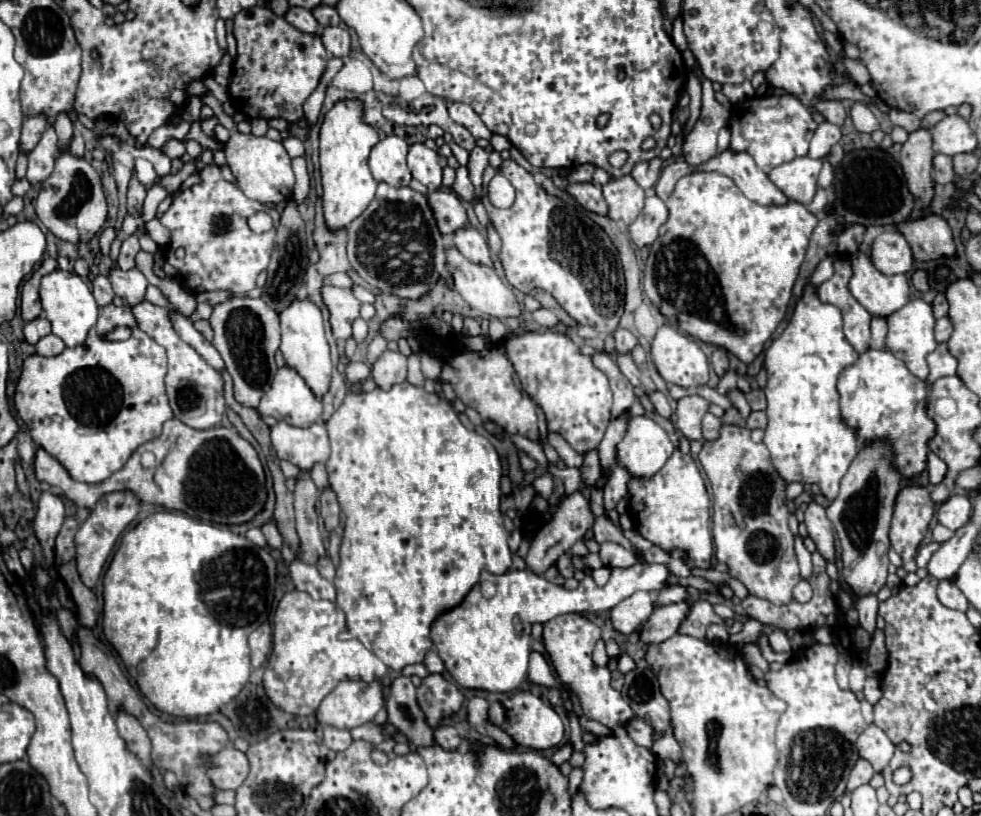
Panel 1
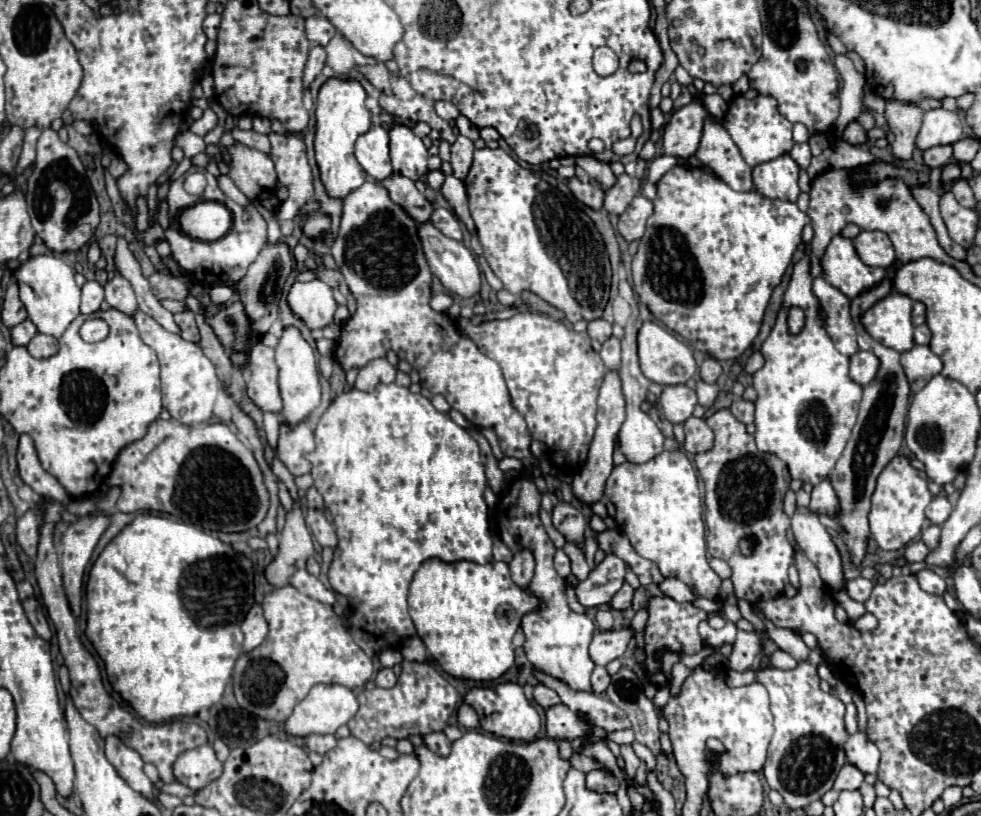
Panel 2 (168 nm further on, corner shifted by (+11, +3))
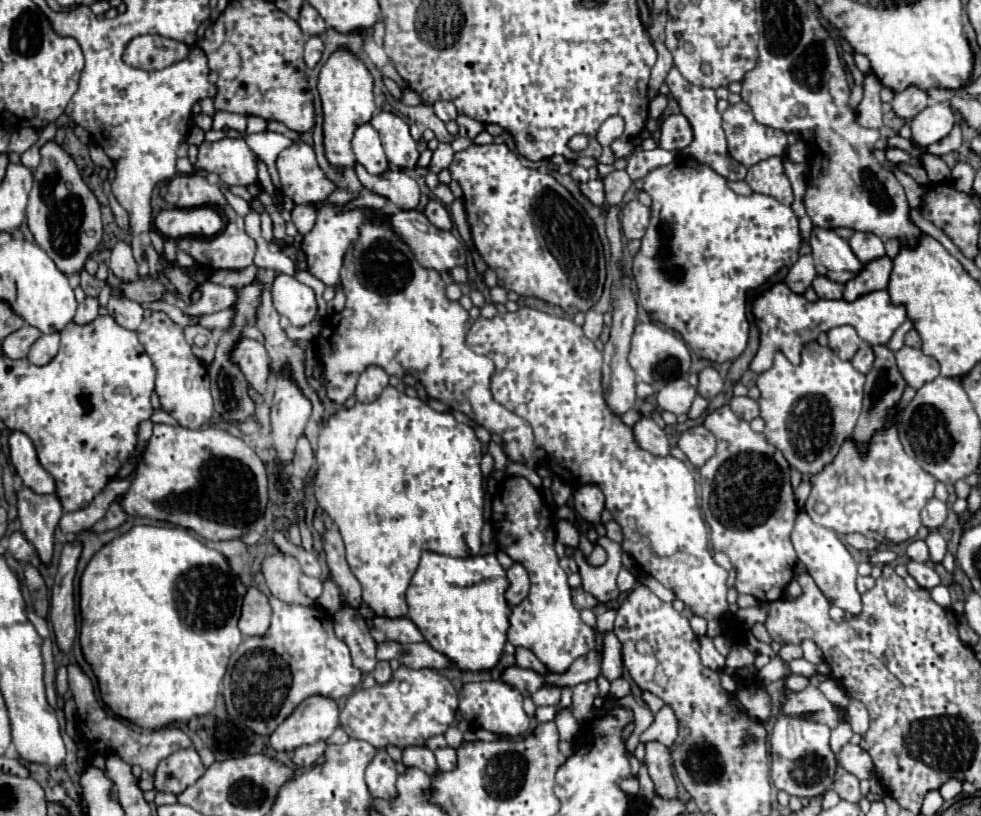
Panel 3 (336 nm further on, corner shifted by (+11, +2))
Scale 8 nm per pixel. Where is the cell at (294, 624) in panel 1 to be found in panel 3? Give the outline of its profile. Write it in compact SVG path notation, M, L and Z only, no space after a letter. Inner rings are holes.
M270 599L272 605L272 623L264 637L244 637L236 653L232 653L226 677L222 681L222 695L226 701L228 715L236 721L252 729L256 735L268 737L294 709L300 701L320 695L332 697L338 701L340 697L348 697L362 681L362 673L352 667L350 649L334 635L332 619L318 607L302 607L290 605L278 599Z

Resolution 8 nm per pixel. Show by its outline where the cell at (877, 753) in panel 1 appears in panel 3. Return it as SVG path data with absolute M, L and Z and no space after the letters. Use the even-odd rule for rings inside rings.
M852 743L844 745L842 751L836 755L836 759L842 769L856 775L858 779L870 779L874 773L874 765L872 765L870 755L864 749L860 749L858 745L852 745Z

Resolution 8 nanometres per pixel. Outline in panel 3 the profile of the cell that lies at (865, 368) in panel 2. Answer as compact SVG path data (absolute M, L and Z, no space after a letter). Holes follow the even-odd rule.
M862 345L856 355L852 357L852 365L860 371L860 373L868 373L872 369L872 363L874 363L874 351L870 345Z

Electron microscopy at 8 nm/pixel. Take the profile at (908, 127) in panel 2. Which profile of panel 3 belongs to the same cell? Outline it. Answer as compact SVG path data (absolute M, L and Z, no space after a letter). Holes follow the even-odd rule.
M910 85L908 89L900 91L894 95L892 101L892 109L896 111L896 115L904 117L904 119L912 119L914 115L918 115L924 107L928 107L928 93L922 89L916 89L916 85Z

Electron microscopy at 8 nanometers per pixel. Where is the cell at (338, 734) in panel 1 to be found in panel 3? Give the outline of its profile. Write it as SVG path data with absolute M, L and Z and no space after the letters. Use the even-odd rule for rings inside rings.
M320 741L316 745L304 745L304 747L298 747L292 755L292 763L296 767L312 767L316 763L316 759L324 753L326 749L326 743Z

